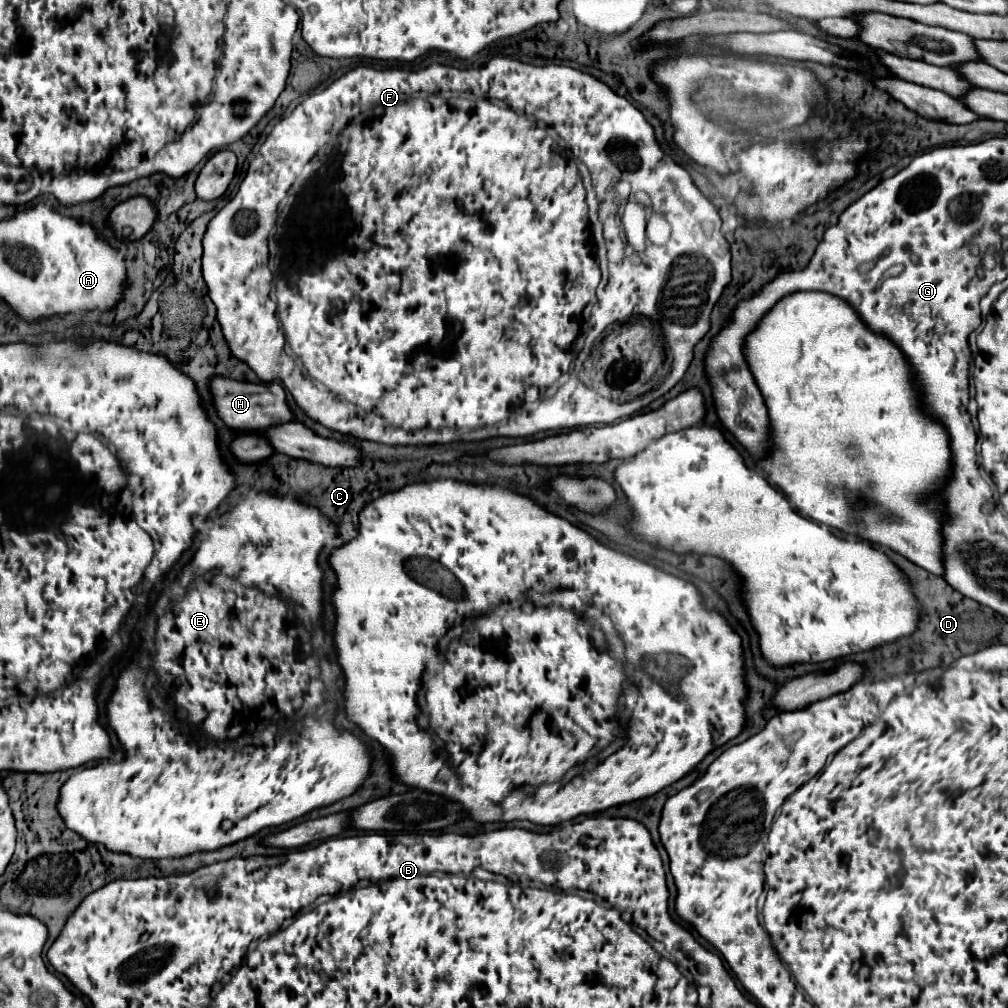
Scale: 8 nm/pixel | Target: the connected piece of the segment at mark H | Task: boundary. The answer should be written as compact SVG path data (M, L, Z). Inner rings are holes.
M214 377L212 395L218 417L238 431L262 431L280 423L294 421L294 411L288 407L286 393L278 383L244 383L226 377Z

